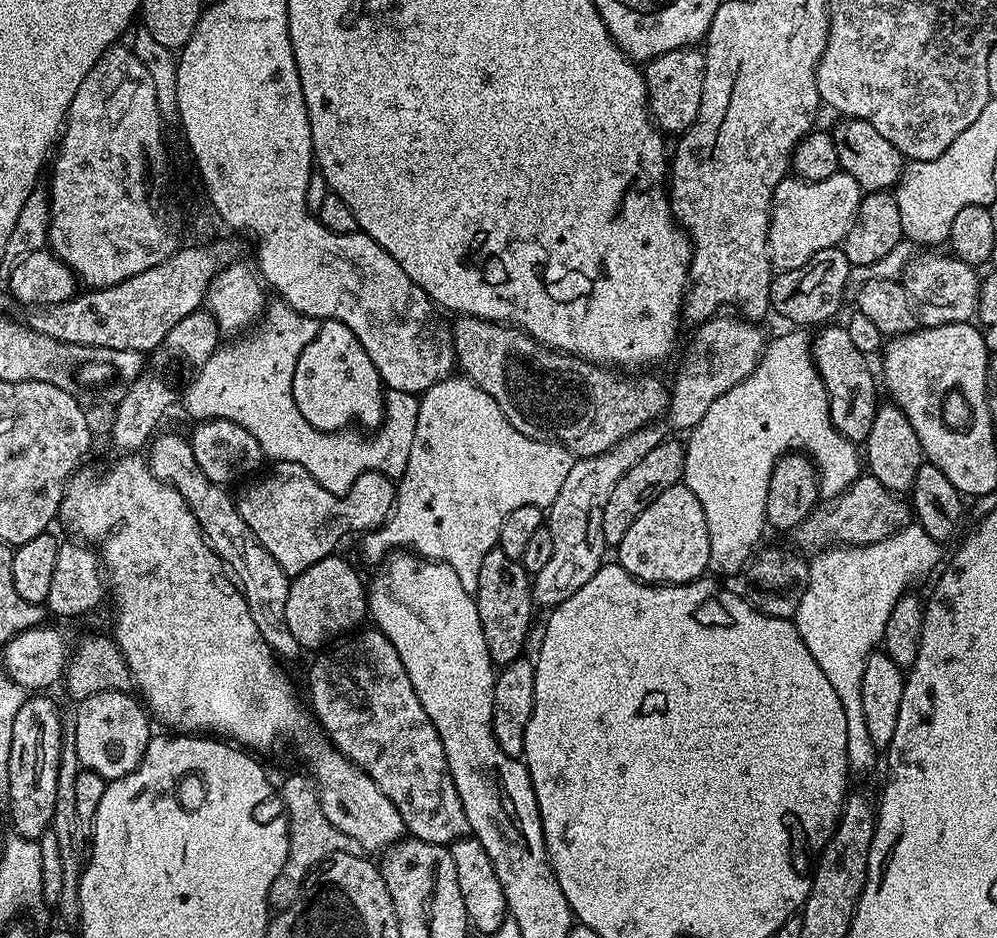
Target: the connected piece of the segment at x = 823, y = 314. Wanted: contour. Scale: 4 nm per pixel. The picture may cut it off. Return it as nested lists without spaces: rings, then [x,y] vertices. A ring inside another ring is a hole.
[[[837,246],[818,250],[818,254],[814,254],[814,258],[806,262],[806,266],[798,266],[798,270],[777,271],[772,278],[772,289],[768,299],[771,311],[777,312],[782,319],[789,320],[792,323],[789,325],[792,326],[827,325],[833,319],[831,316],[846,304],[844,291],[852,266],[843,247]]]

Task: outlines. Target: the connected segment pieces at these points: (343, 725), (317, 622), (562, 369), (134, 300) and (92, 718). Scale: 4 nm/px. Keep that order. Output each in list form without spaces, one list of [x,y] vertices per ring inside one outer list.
[[[368,626],[365,632],[359,632],[337,639],[313,662],[308,672],[311,711],[332,747],[354,761],[376,783],[378,790],[394,802],[398,814],[402,814],[405,829],[415,839],[451,846],[455,840],[467,837],[469,830],[458,790],[448,769],[442,738],[438,738],[434,722],[426,710],[422,710],[422,702],[418,702],[418,694],[406,674],[406,666],[402,666],[398,650],[394,650],[383,632],[375,627]]]
[[[338,554],[324,557],[289,581],[286,624],[303,649],[318,650],[329,645],[341,634],[355,629],[366,615],[367,587],[355,568]]]
[[[460,316],[457,321],[457,324],[451,325],[451,329],[452,349],[456,351],[459,371],[482,390],[486,390],[494,402],[498,402],[502,414],[506,414],[506,418],[519,432],[535,440],[551,440],[553,444],[561,444],[573,457],[602,454],[622,442],[622,438],[634,434],[640,428],[649,427],[668,411],[669,385],[663,384],[656,376],[627,380],[619,376],[624,374],[611,367],[548,348],[520,328],[493,324],[490,320],[479,320],[473,316]]]
[[[218,239],[201,243],[201,248],[181,247],[158,266],[150,266],[150,270],[142,270],[142,274],[134,274],[134,278],[109,288],[84,290],[60,304],[29,307],[26,324],[38,334],[62,343],[151,354],[164,343],[176,323],[205,303],[211,280],[221,268],[238,260],[239,242]]]
[[[131,691],[90,694],[90,698],[79,701],[75,705],[74,746],[80,759],[81,769],[98,774],[105,782],[117,780],[133,772],[142,762],[148,741],[154,735],[154,729],[148,725],[150,716],[145,705],[135,695],[133,695],[134,697],[132,695]]]

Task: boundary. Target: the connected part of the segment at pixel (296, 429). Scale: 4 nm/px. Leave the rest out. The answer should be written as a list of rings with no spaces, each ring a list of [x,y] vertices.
[[[279,298],[273,301],[273,304],[271,301],[265,307],[263,315],[251,331],[233,339],[236,340],[233,344],[221,343],[210,359],[195,369],[196,377],[193,378],[192,385],[182,392],[185,410],[196,422],[229,420],[250,430],[269,461],[298,463],[299,466],[304,466],[325,490],[335,494],[346,493],[355,479],[366,471],[382,470],[385,475],[398,478],[406,470],[406,462],[410,459],[410,445],[414,442],[414,426],[418,426],[420,401],[417,393],[389,391],[384,398],[384,422],[369,435],[372,436],[369,440],[363,440],[360,436],[348,440],[347,431],[323,432],[310,426],[310,422],[302,418],[294,402],[292,379],[302,350],[306,350],[306,346],[314,338],[318,321],[313,316],[303,316]]]

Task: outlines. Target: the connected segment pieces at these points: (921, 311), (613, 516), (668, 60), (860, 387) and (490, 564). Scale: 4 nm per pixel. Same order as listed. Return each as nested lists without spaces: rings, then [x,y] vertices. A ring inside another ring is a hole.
[[[916,254],[905,267],[902,283],[912,301],[921,325],[933,328],[943,324],[967,324],[975,317],[981,277],[977,269],[953,254],[921,256]]]
[[[661,439],[660,444],[646,454],[646,458],[634,462],[634,466],[630,466],[630,470],[626,470],[622,478],[618,478],[614,490],[610,490],[610,498],[606,498],[606,506],[602,514],[602,534],[605,545],[620,544],[622,538],[626,538],[626,530],[634,526],[638,514],[642,514],[642,510],[646,510],[646,506],[650,506],[650,502],[654,502],[658,494],[662,494],[662,490],[670,490],[670,486],[683,481],[684,450],[685,445],[681,441],[679,444],[676,440]]]
[[[689,46],[670,50],[666,54],[656,56],[647,61],[642,68],[646,90],[648,91],[648,110],[661,133],[676,132],[683,134],[698,118],[698,106],[702,106],[702,82],[704,81],[704,53],[699,47]]]
[[[834,325],[821,327],[813,337],[812,360],[826,386],[832,425],[852,443],[862,444],[870,434],[874,414],[880,404],[876,392],[878,380],[872,374],[869,357],[855,348],[847,327]]]
[[[497,546],[482,558],[482,570],[478,570],[478,590],[474,594],[478,606],[478,618],[482,622],[482,634],[486,638],[486,650],[493,665],[503,666],[521,659],[528,643],[529,629],[533,627],[532,585],[530,573],[514,558],[506,558]]]

